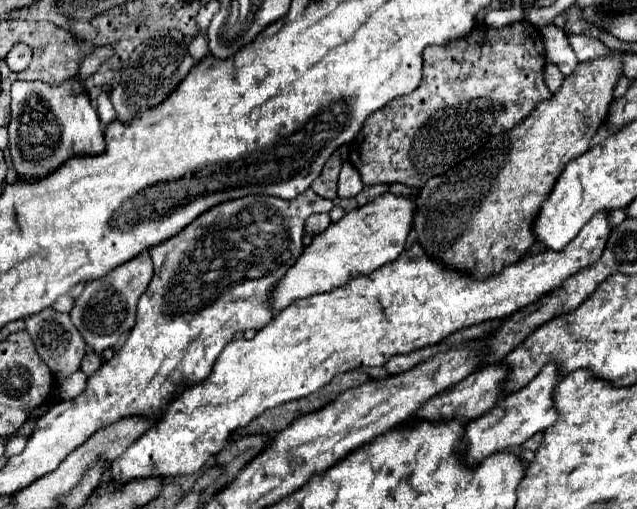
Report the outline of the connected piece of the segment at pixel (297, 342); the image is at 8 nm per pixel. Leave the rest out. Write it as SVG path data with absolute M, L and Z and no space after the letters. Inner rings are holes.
M607 214L593 216L587 226L577 234L577 238L565 246L563 252L547 250L537 256L529 256L525 260L519 260L519 264L505 266L499 274L489 276L481 282L475 282L467 274L441 268L421 250L419 244L415 244L411 250L401 252L397 260L387 262L369 276L357 276L345 286L339 286L331 292L295 300L281 314L277 314L273 322L261 328L251 340L231 340L217 356L211 376L197 386L187 386L181 396L177 396L167 406L161 422L151 426L137 442L133 442L129 450L121 454L121 458L111 462L109 480L117 484L127 484L135 478L179 478L185 474L195 474L207 464L209 458L223 450L225 442L237 428L245 428L253 418L261 416L269 408L303 398L323 388L333 380L335 374L349 372L361 366L383 366L395 354L409 354L413 350L419 350L421 346L431 346L433 342L439 342L441 338L447 338L449 334L463 330L465 326L495 318L507 318L513 312L537 302L543 294L559 288L569 276L595 264L605 250L607 236Z

